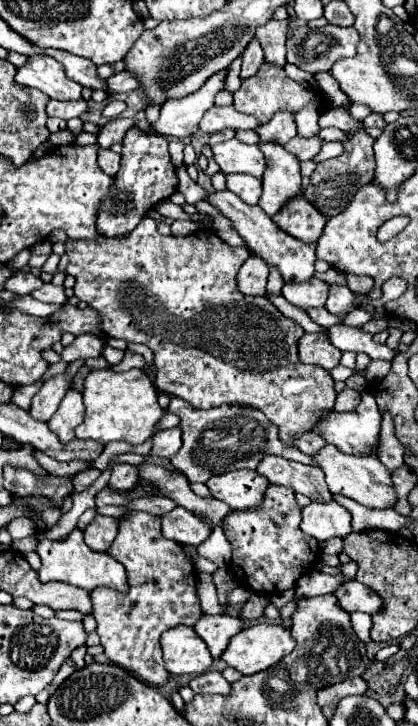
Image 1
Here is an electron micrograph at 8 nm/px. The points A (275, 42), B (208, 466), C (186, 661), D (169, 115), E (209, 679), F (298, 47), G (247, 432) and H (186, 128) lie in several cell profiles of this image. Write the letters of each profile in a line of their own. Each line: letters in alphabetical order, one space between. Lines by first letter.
A
B G
C
D H
E
F

